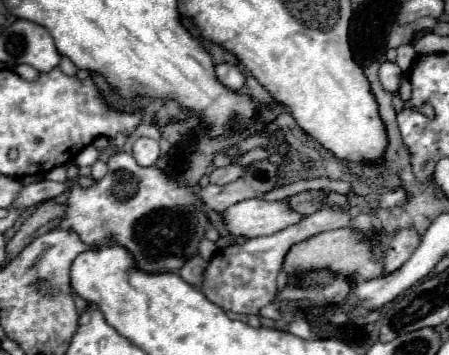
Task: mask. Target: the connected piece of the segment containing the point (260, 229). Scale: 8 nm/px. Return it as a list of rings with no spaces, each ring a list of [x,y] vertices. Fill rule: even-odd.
[[[262,198],[242,200],[222,212],[226,230],[232,236],[270,236],[302,220],[286,202],[266,202]]]

